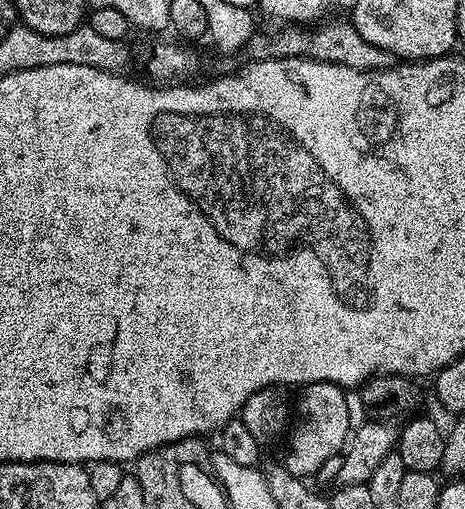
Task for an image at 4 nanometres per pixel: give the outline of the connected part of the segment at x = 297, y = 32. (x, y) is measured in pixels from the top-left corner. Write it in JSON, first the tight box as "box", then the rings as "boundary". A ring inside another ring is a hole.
{"box":[248,22,396,71],"boundary":[[[353,22],[325,23],[311,26],[309,29],[300,25],[287,26],[279,30],[282,32],[271,43],[268,36],[255,33],[250,38],[248,51],[251,51],[254,59],[264,59],[267,56],[323,59],[326,63],[348,65],[361,71],[382,71],[385,67],[395,66],[396,57],[384,49],[376,49],[376,45],[368,45],[368,41],[364,41],[364,37],[360,37],[360,33],[354,28]]]}

